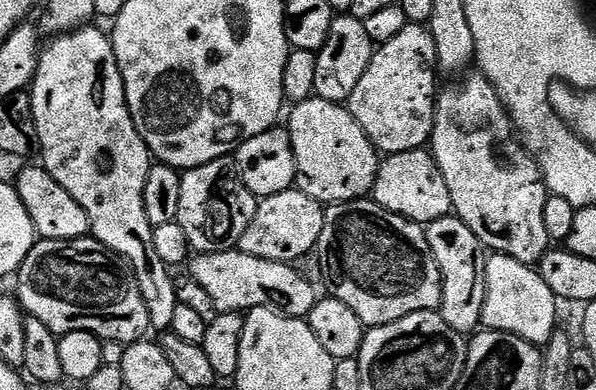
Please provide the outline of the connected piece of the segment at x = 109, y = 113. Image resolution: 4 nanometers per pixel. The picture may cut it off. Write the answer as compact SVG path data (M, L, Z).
M86 25L69 33L58 34L40 52L29 92L39 141L37 147L40 155L43 155L41 165L49 175L53 175L53 179L57 179L57 183L61 183L61 187L65 187L65 191L69 191L69 195L73 195L73 199L77 199L77 203L81 203L85 215L89 215L90 236L109 251L118 253L126 268L127 265L131 268L130 276L137 283L147 308L146 324L158 331L167 331L171 328L173 314L177 312L180 303L172 270L161 263L153 243L155 226L149 223L145 215L143 188L145 179L149 179L153 158L128 109L124 81L117 67L110 34L93 26Z

